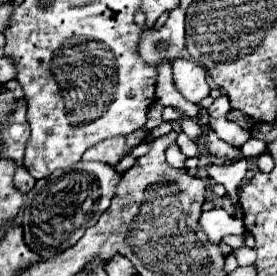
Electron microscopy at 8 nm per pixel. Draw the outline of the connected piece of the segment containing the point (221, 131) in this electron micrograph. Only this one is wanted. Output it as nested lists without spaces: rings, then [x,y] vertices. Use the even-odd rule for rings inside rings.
[[[202,109],[200,113],[202,113],[202,117],[210,119],[210,129],[216,131],[220,139],[224,139],[224,141],[228,141],[228,143],[232,143],[232,145],[236,145],[236,147],[242,147],[242,145],[250,139],[250,131],[246,131],[246,129],[242,129],[240,125],[228,121],[226,117],[212,119],[212,117],[206,113],[206,109]]]

